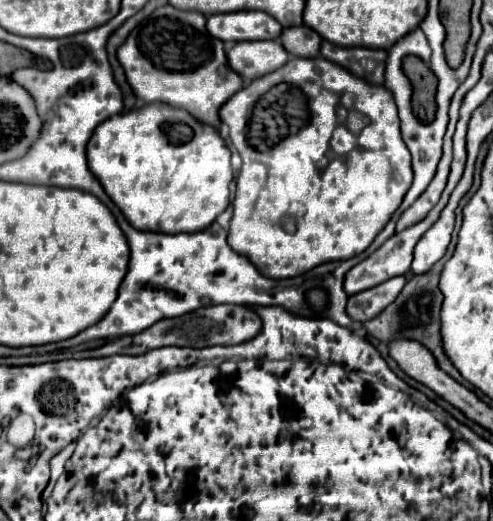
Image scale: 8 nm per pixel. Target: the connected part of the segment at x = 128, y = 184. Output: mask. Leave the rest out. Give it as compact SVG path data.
M151 103L145 105L141 109L133 109L129 113L119 113L109 117L107 121L103 121L91 135L89 145L87 145L87 161L91 157L91 171L97 175L99 183L103 183L103 189L107 191L107 195L115 201L115 205L123 211L123 215L129 219L129 223L133 227L139 227L141 231L163 231L163 233L195 233L205 229L207 225L211 225L219 213L223 213L229 205L229 183L233 179L233 171L231 171L231 151L225 143L225 139L217 133L215 127L199 123L199 119L195 119L189 111L185 109L173 109L165 103Z

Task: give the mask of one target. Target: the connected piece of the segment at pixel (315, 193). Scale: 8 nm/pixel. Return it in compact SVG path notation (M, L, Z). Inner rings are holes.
M323 57L289 59L287 65L283 65L279 71L273 71L271 75L265 75L263 79L251 81L243 91L233 95L231 101L223 105L219 115L221 115L221 121L229 127L231 143L235 145L235 149L239 151L239 155L243 159L243 167L241 167L241 173L237 177L237 193L235 193L235 199L233 199L233 217L231 217L231 223L229 223L227 241L229 241L233 251L247 257L269 279L287 279L291 275L297 277L297 275L307 273L311 267L317 267L319 263L349 259L353 255L363 253L371 245L375 235L387 225L391 215L399 209L407 189L411 187L411 179L413 179L411 155L407 151L407 145L401 139L401 131L399 131L401 119L397 115L397 105L393 101L393 95L385 87L371 87L369 83L363 83L363 79L351 75L347 69L343 69L337 63L331 63ZM349 111L357 111L357 113L361 113L369 119L367 127L363 127L359 133L353 133L345 125L345 119L347 119ZM285 217L295 219L295 231L293 233L283 229L283 219Z

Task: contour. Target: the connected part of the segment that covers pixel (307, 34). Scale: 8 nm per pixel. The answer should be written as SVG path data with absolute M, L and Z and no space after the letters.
M307 25L287 27L281 33L281 43L293 57L315 57L315 55L319 55L321 41L323 39Z

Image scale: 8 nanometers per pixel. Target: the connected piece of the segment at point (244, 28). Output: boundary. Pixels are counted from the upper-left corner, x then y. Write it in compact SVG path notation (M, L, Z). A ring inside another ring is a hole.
M233 11L211 15L207 31L221 41L253 41L277 39L281 25L263 11Z

